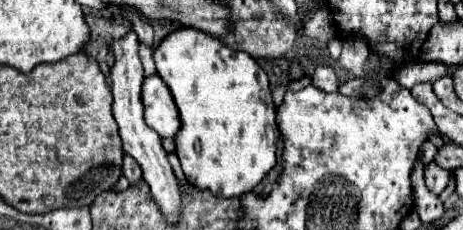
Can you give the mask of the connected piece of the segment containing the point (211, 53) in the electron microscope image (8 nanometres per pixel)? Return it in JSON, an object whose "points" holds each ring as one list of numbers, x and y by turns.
{"points":[[180,27,166,35,154,49,158,75,172,91,178,105,182,131,176,135,176,155,186,179,198,189,210,189,220,197,240,197,252,191,276,163,278,125,274,121,274,101,268,75,244,51,228,47,218,37,196,27]]}

